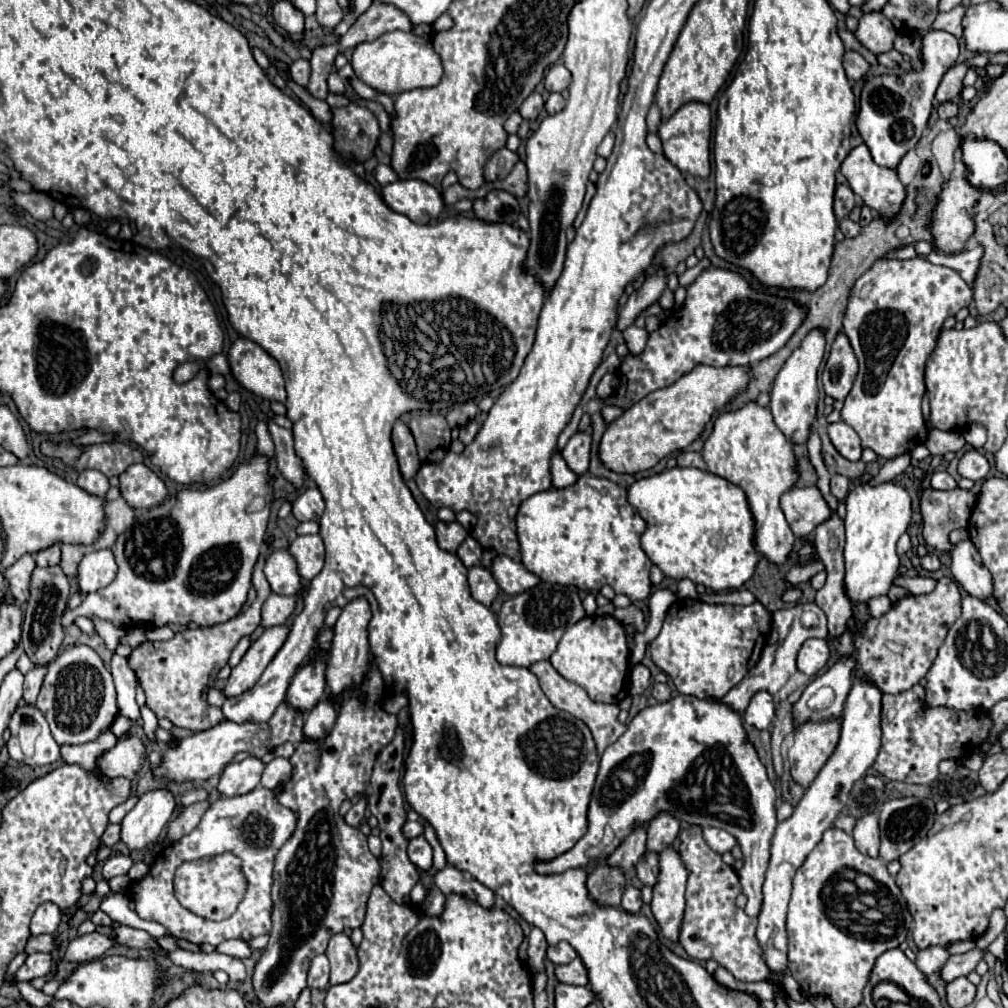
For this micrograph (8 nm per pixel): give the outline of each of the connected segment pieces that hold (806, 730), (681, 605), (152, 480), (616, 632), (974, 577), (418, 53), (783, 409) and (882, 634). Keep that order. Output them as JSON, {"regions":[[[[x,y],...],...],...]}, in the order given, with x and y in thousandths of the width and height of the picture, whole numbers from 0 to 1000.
{"regions":[[[[832,713],[797,717],[789,723],[789,735],[783,743],[783,759],[787,775],[801,783],[832,735]]],[[[672,594],[658,618],[656,628],[646,636],[646,654],[648,658],[660,666],[674,688],[689,689],[689,691],[717,691],[723,684],[727,684],[741,668],[743,654],[753,654],[753,646],[757,646],[761,638],[761,630],[765,624],[765,608],[755,600],[703,600],[693,594]]],[[[142,459],[130,461],[118,475],[120,491],[132,505],[156,503],[166,493],[164,479]]],[[[586,610],[563,622],[545,656],[555,670],[576,680],[592,697],[614,697],[624,688],[622,634],[618,620],[606,610]]],[[[959,535],[947,541],[943,547],[943,568],[945,574],[965,592],[979,594],[985,590],[985,574],[979,563],[973,559],[973,551],[967,541]]],[[[388,31],[368,43],[358,43],[350,51],[348,66],[360,82],[364,82],[366,86],[382,94],[394,94],[400,90],[432,86],[439,74],[438,59],[432,53],[428,41],[402,31]]],[[[807,326],[795,340],[793,346],[787,348],[787,352],[779,358],[777,366],[773,368],[767,388],[765,388],[765,400],[763,406],[769,414],[769,422],[775,426],[775,430],[785,436],[787,439],[801,439],[805,422],[809,420],[811,410],[811,366],[816,356],[818,348],[818,330],[814,326]]],[[[936,572],[930,576],[930,582],[920,590],[902,590],[886,600],[884,606],[870,614],[862,614],[854,622],[854,632],[844,636],[844,626],[838,626],[834,632],[834,640],[830,644],[832,650],[848,650],[850,662],[848,672],[862,674],[876,688],[896,688],[910,680],[924,658],[930,652],[930,644],[939,632],[941,622],[953,610],[953,590],[951,582],[945,574]]]]}

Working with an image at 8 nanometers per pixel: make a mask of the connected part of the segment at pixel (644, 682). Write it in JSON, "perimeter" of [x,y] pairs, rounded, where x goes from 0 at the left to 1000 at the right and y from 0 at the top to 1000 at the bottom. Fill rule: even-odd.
{"perimeter":[[[638,658],[630,660],[626,666],[626,689],[636,689],[644,680],[646,680],[644,664]]]}

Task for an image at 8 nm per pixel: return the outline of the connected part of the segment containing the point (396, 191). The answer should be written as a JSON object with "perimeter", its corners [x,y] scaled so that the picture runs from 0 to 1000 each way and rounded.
{"perimeter":[[[396,178],[392,182],[386,182],[380,186],[378,195],[388,207],[404,213],[408,219],[418,223],[434,217],[441,203],[438,189],[416,178]]]}

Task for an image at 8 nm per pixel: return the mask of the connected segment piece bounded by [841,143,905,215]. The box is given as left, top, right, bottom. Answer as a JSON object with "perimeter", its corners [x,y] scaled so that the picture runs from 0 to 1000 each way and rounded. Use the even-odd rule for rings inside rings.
{"perimeter":[[[858,142],[850,144],[848,148],[844,148],[844,152],[834,162],[834,172],[840,176],[842,186],[848,189],[848,193],[852,193],[860,205],[864,205],[864,207],[868,207],[868,209],[872,209],[876,213],[888,211],[894,205],[896,197],[898,197],[898,184],[892,180],[890,172],[886,168],[872,166],[866,160],[866,156],[864,156],[864,152],[862,152]]]}

